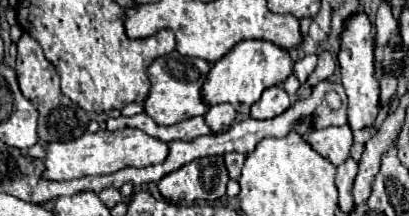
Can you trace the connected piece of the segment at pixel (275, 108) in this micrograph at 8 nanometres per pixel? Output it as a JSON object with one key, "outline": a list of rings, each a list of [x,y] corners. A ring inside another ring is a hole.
{"outline":[[[275,85],[275,87],[265,89],[261,99],[257,103],[253,103],[251,117],[253,119],[273,119],[273,117],[285,113],[289,107],[291,107],[291,99],[289,99],[287,91],[281,85]]]}

